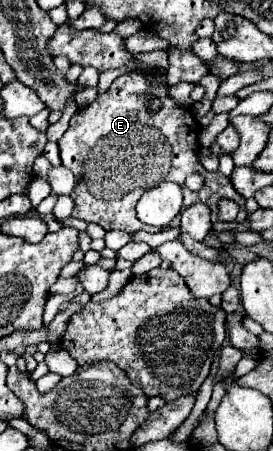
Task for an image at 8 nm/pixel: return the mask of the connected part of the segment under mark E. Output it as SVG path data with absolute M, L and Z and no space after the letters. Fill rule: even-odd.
M138 71L130 74L119 76L114 80L114 84L110 86L110 90L106 94L100 94L90 106L80 108L72 120L70 120L70 128L66 130L66 134L58 140L60 146L60 160L62 166L66 166L68 170L72 170L72 174L76 176L76 186L70 194L70 198L74 200L74 210L72 216L80 218L84 222L94 222L98 226L102 226L104 230L124 230L128 234L134 234L138 230L146 230L146 232L159 232L161 228L154 228L148 224L142 224L136 218L136 202L140 200L140 196L158 186L160 182L176 182L181 186L184 194L183 207L187 208L190 204L194 204L196 200L202 200L210 206L212 210L212 222L214 222L214 230L216 232L226 232L226 230L234 230L236 224L246 220L246 208L244 208L244 198L232 188L230 178L226 178L220 172L206 172L204 166L198 160L198 152L200 152L200 144L198 144L198 136L200 136L200 122L192 116L190 110L180 108L172 98L168 95L169 86L158 84L152 86L153 95L157 95L162 100L162 108L156 114L150 114L148 108L144 106L144 96L140 93L147 93L151 88L146 85L145 75ZM192 172L200 172L206 178L206 186L198 192L190 192L185 187L185 180L188 174ZM222 198L234 200L240 206L240 212L236 216L234 222L222 222L218 218L218 202Z

